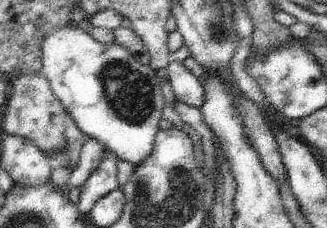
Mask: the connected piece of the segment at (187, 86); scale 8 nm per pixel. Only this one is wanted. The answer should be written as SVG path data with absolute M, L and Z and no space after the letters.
M172 60L172 64L168 64L164 72L172 88L172 94L176 96L176 102L184 102L186 106L200 110L204 104L202 82L188 68L184 68L182 62L176 60Z

